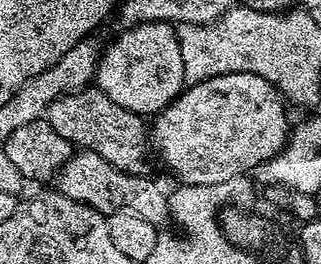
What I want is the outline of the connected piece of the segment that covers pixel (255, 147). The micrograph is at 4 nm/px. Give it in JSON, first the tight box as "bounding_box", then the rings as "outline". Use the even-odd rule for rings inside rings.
{"bounding_box":[151,72,291,184],"outline":[[[240,72],[239,74],[223,74],[219,78],[207,78],[198,84],[190,84],[177,95],[172,102],[166,106],[162,112],[157,113],[151,120],[151,148],[175,175],[181,184],[218,184],[219,182],[227,182],[231,178],[239,178],[240,176],[249,174],[253,166],[259,165],[261,162],[267,162],[272,156],[280,154],[282,148],[285,147],[286,140],[289,139],[291,131],[291,121],[285,117],[286,101],[283,99],[277,87],[271,82],[267,82],[265,76],[259,74],[247,74]]]}

